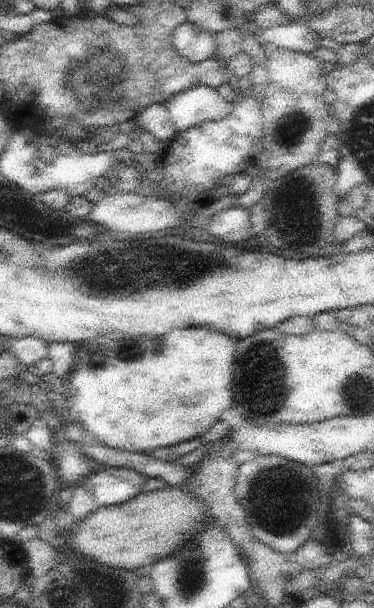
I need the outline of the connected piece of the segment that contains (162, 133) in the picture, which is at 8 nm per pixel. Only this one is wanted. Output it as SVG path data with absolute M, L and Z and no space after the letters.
M152 104L145 110L141 110L136 120L140 127L152 133L165 144L174 139L176 133L171 121L170 113L164 104Z

